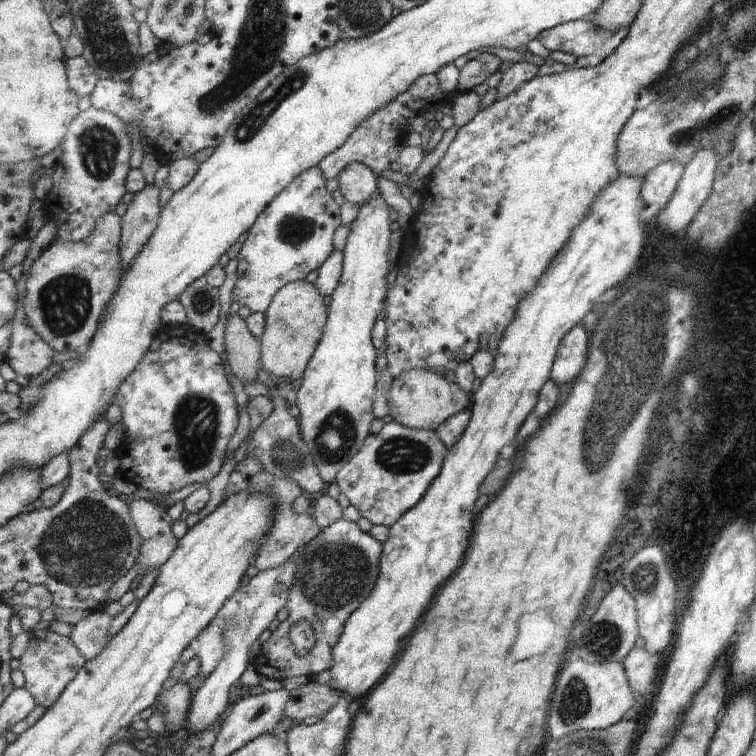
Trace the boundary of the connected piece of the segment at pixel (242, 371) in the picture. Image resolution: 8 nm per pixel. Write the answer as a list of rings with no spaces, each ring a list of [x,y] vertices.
[[[230,314],[224,330],[224,348],[231,372],[241,383],[257,382],[257,372],[263,370],[260,339],[252,336],[247,321],[239,314]]]

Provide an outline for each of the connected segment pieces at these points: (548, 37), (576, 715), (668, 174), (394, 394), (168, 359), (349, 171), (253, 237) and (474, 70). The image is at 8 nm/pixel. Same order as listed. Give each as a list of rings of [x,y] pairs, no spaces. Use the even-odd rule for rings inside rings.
[[[576,20],[559,24],[537,35],[537,42],[550,52],[560,50],[573,56],[595,54],[613,36],[605,28],[597,28],[592,20]]]
[[[583,660],[569,662],[561,676],[557,676],[557,692],[549,706],[549,736],[561,740],[577,730],[605,730],[619,722],[621,716],[633,706],[635,695],[631,692],[621,663],[587,664]]]
[[[662,162],[648,170],[641,186],[641,200],[643,204],[657,204],[662,209],[673,194],[675,185],[681,178],[683,167],[675,162]]]
[[[412,370],[403,372],[391,386],[389,394],[390,415],[398,423],[414,429],[431,429],[437,431],[447,419],[471,407],[473,395],[465,392],[464,388],[453,377],[441,376],[433,370]]]
[[[187,323],[164,326],[158,331],[149,352],[136,371],[121,384],[114,399],[114,404],[123,410],[125,427],[125,440],[115,452],[120,463],[117,475],[122,480],[135,482],[154,493],[169,494],[191,484],[205,484],[221,472],[229,442],[239,428],[237,396],[221,360],[220,354],[209,347],[206,332]]]
[[[353,162],[339,174],[339,190],[345,200],[363,206],[381,195],[380,177],[367,164]]]
[[[319,166],[297,176],[261,213],[248,232],[237,256],[237,280],[233,302],[251,312],[266,313],[277,292],[293,281],[319,270],[333,254],[333,236],[341,226],[341,208],[325,188],[325,174]]]
[[[481,53],[478,57],[466,63],[460,70],[460,83],[457,91],[471,92],[475,86],[486,83],[490,76],[497,74],[502,61],[493,54]]]

